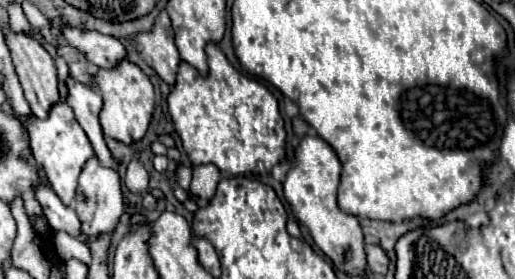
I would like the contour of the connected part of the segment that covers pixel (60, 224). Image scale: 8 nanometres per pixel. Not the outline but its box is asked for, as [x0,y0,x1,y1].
[37,187,97,241]

